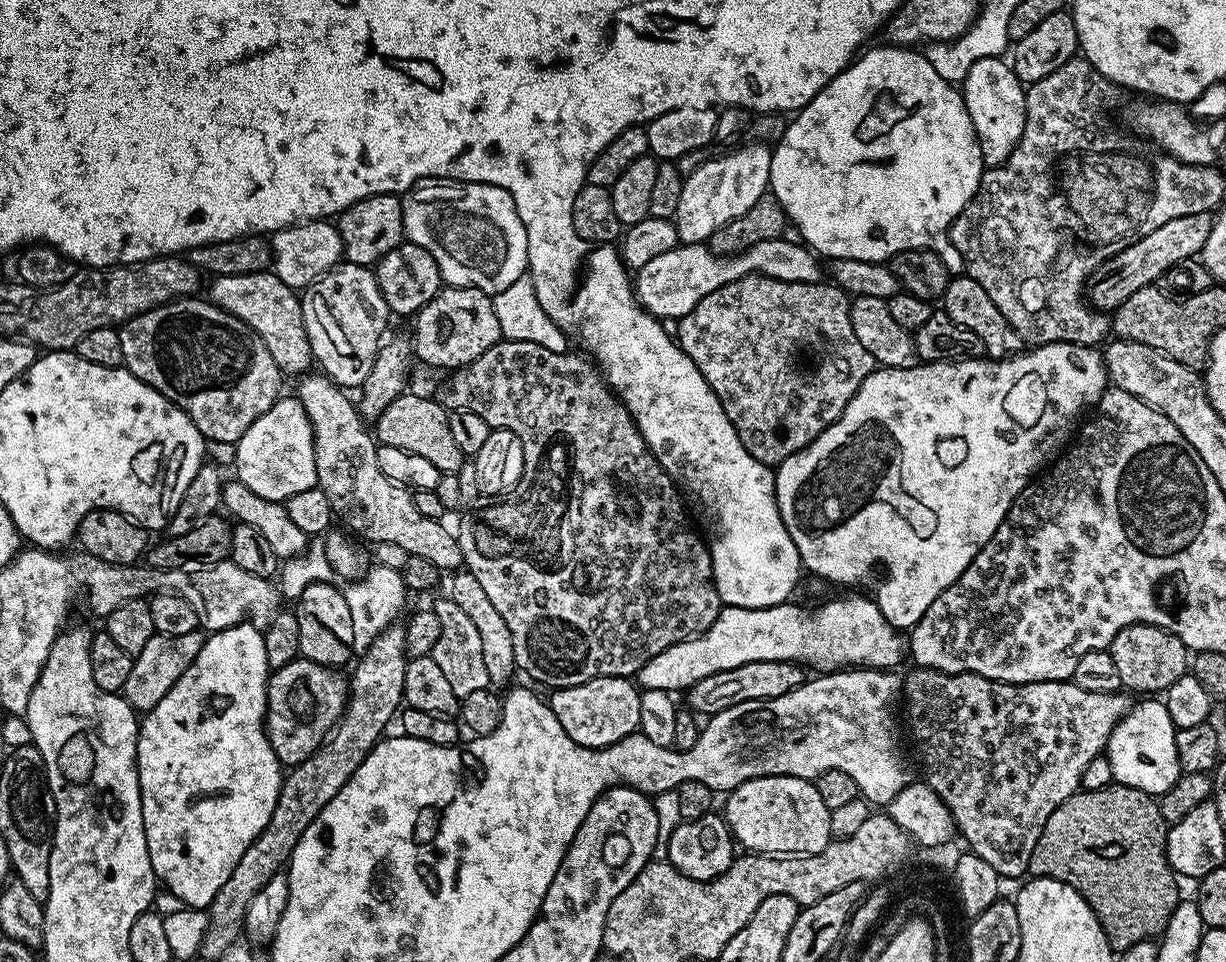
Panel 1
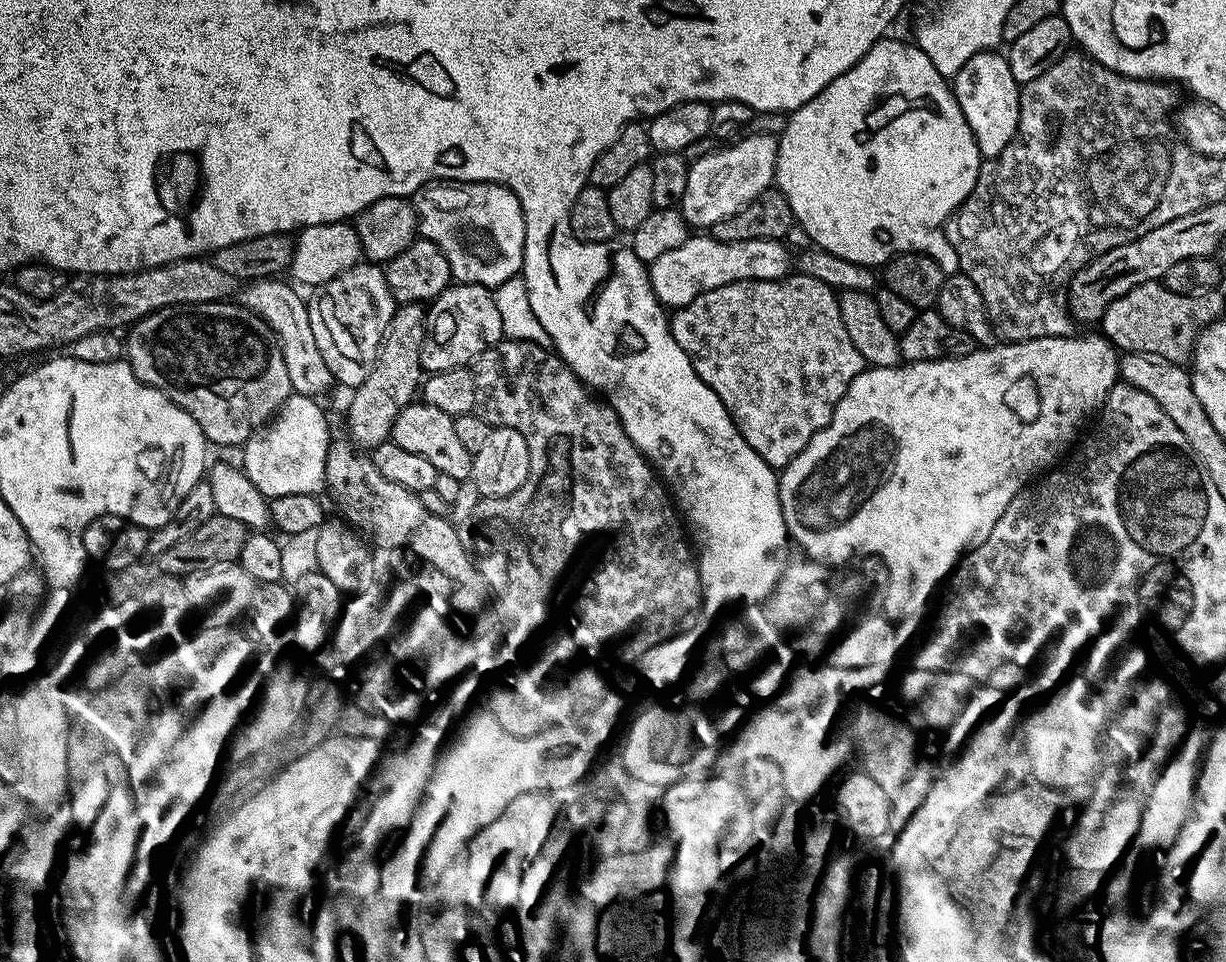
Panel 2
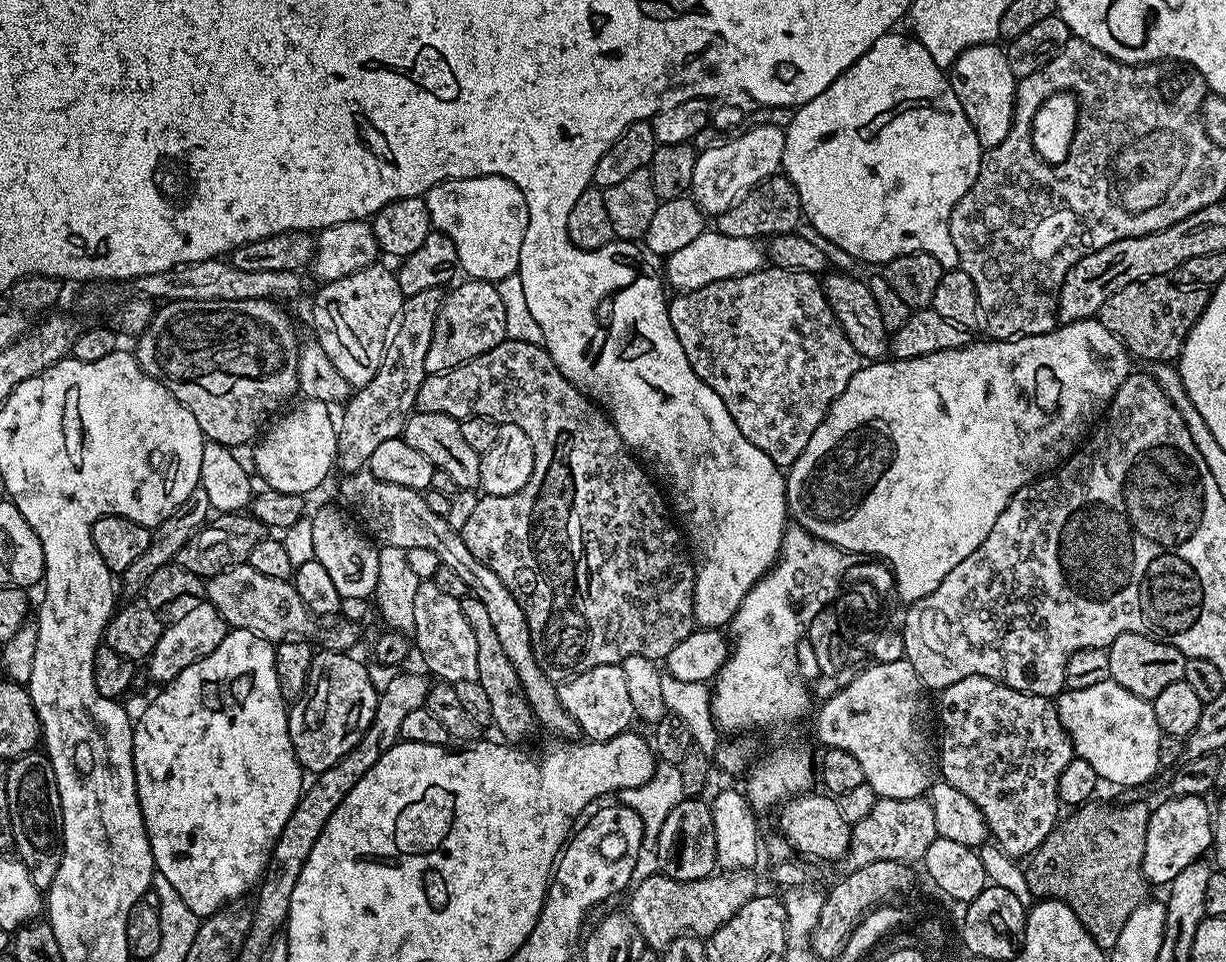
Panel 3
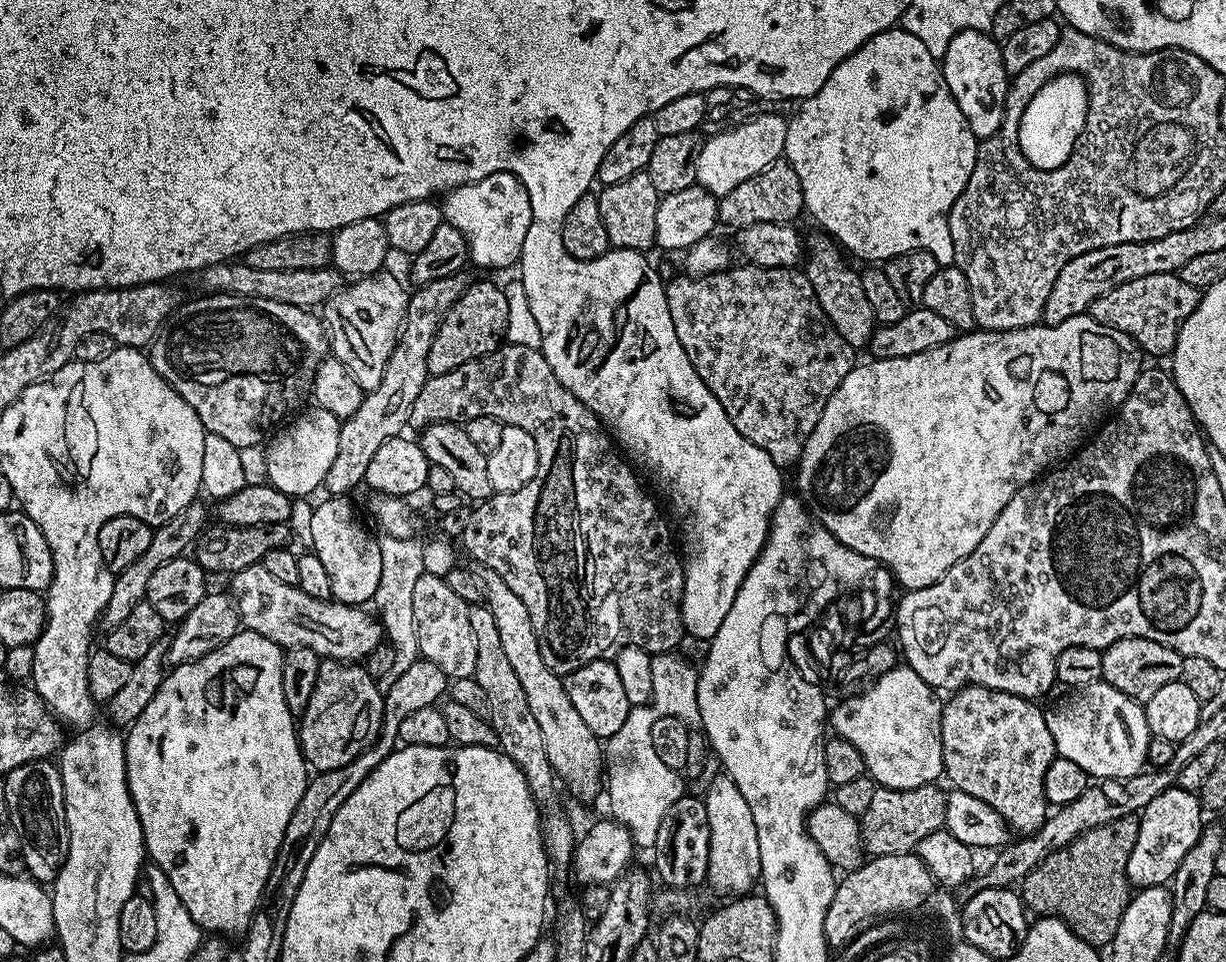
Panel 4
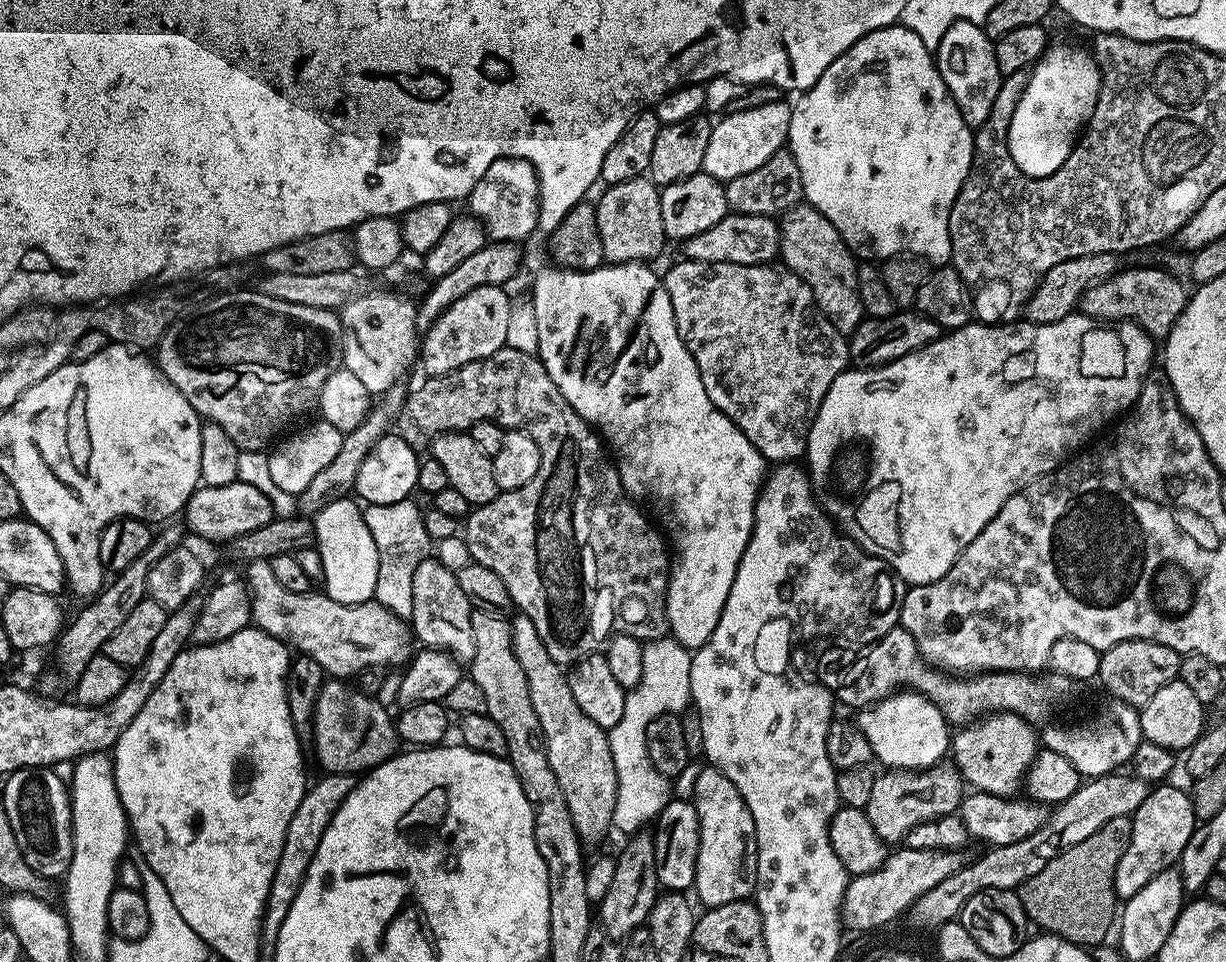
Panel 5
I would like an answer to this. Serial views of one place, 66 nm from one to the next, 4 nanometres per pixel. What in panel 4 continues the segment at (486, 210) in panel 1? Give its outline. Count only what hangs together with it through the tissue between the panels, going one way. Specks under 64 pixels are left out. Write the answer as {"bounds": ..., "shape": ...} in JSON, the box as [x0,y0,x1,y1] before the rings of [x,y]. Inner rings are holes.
{"bounds":[442,172,532,268],"shape":[[[495,172],[473,184],[463,184],[451,189],[442,200],[443,219],[453,224],[468,239],[468,254],[471,263],[480,268],[508,268],[520,259],[520,251],[526,242],[526,230],[530,230],[532,211],[530,210],[530,194],[526,194],[526,186],[513,172]]]}

